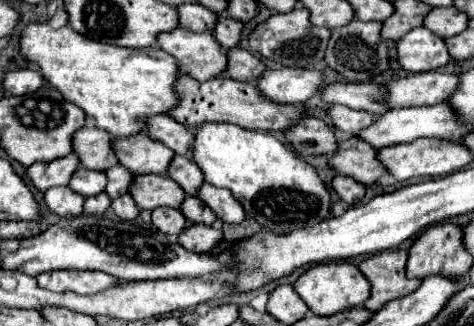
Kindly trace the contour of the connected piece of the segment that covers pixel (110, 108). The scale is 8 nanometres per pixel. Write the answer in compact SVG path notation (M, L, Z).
M39 22L23 26L19 54L29 64L37 64L47 86L59 90L63 100L95 118L95 126L107 130L113 138L141 132L145 116L163 114L177 102L173 92L173 82L179 78L177 62L159 46L111 46L85 38L69 26L55 30L47 22Z

